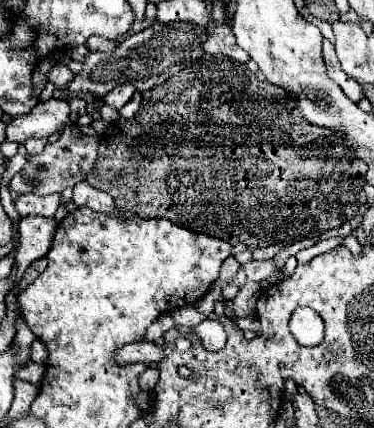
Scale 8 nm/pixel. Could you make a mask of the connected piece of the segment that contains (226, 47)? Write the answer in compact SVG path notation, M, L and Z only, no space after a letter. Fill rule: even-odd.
M219 25L219 27L213 27L211 31L207 31L207 41L201 47L205 53L221 53L239 63L247 61L245 53L237 47L233 29L229 25Z

